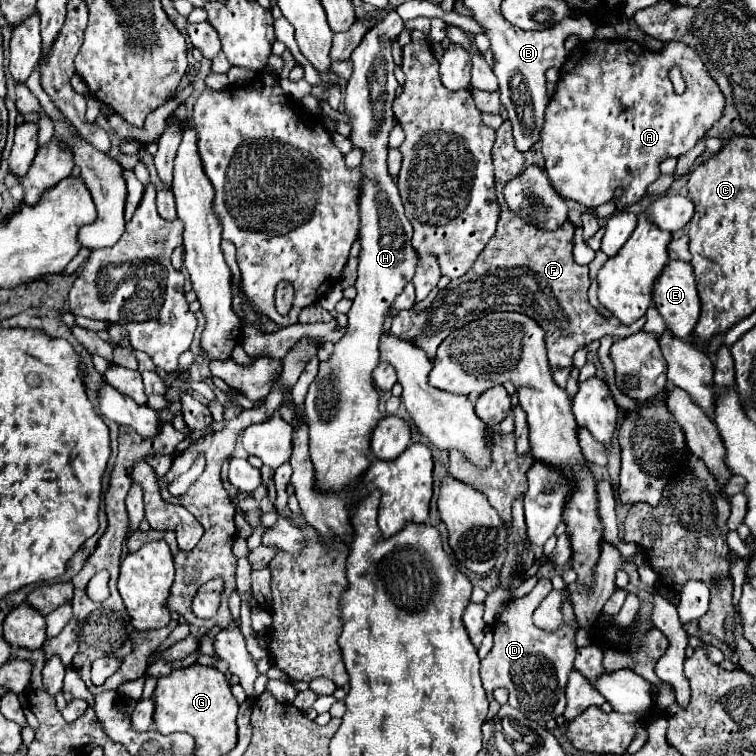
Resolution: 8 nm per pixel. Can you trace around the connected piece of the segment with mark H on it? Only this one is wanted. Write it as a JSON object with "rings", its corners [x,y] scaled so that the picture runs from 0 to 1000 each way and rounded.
{"rings":[[[516,13],[505,29],[500,29],[495,37],[487,40],[487,45],[479,50],[474,58],[476,66],[468,66],[466,82],[468,82],[468,98],[460,106],[458,114],[458,148],[463,153],[463,167],[466,167],[466,190],[471,196],[481,196],[481,209],[479,209],[479,267],[476,267],[476,317],[479,317],[479,333],[476,333],[476,352],[474,352],[474,370],[471,370],[471,394],[468,402],[460,413],[460,431],[455,444],[442,455],[442,463],[434,476],[423,479],[421,495],[415,505],[407,513],[405,521],[405,558],[410,566],[410,608],[415,614],[415,646],[426,651],[455,651],[463,646],[474,630],[479,630],[487,616],[489,616],[489,577],[500,558],[505,556],[505,545],[500,542],[500,516],[495,513],[492,505],[492,489],[503,479],[503,444],[508,442],[508,421],[524,397],[524,392],[534,384],[534,378],[545,370],[550,349],[553,349],[553,336],[545,328],[542,310],[545,299],[542,291],[534,283],[534,272],[524,249],[524,241],[513,230],[511,220],[511,204],[513,204],[513,177],[521,169],[521,148],[519,148],[519,132],[521,122],[526,116],[524,101],[521,101],[521,79],[519,79],[519,56],[526,53],[529,42],[534,37],[532,24],[526,21],[524,13]]]}

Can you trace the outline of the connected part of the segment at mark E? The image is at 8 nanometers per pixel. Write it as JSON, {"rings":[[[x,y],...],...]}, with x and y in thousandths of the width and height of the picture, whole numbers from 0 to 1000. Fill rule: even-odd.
{"rings":[[[884,344],[876,362],[868,368],[868,373],[862,378],[862,397],[865,397],[865,405],[870,407],[870,413],[876,415],[876,421],[881,423],[881,431],[889,439],[889,444],[899,447],[899,450],[913,450],[918,429],[926,418],[926,394],[921,386],[915,349],[905,347],[905,344]]]}

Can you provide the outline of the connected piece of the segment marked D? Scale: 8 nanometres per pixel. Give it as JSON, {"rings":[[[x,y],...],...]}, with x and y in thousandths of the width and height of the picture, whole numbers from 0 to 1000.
{"rings":[[[714,765],[712,772],[704,778],[701,786],[696,786],[688,794],[675,794],[667,810],[659,815],[651,836],[653,836],[653,854],[648,865],[638,873],[635,897],[640,913],[648,918],[656,907],[664,907],[672,913],[675,926],[672,931],[683,939],[690,939],[701,952],[712,952],[714,942],[728,942],[730,950],[738,950],[746,942],[749,923],[749,902],[751,892],[757,886],[759,870],[762,870],[762,849],[759,839],[765,833],[757,799],[749,796],[743,810],[749,817],[749,828],[743,828],[735,836],[720,836],[706,828],[704,812],[712,804],[712,799],[722,791],[722,786],[730,780],[730,772],[725,765]]]}

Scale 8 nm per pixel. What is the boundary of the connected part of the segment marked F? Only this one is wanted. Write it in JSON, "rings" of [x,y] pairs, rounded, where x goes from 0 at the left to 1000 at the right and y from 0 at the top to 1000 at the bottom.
{"rings":[[[672,159],[656,172],[651,212],[656,231],[657,265],[664,272],[656,310],[640,325],[627,352],[611,368],[598,370],[566,407],[561,407],[558,413],[548,407],[529,410],[526,418],[519,423],[519,442],[529,450],[540,450],[548,458],[558,460],[563,471],[571,476],[582,452],[595,439],[616,431],[619,426],[632,423],[646,413],[688,413],[706,421],[722,439],[720,452],[725,479],[728,487],[735,489],[757,484],[757,471],[767,458],[775,458],[802,442],[817,450],[849,437],[854,426],[852,421],[833,431],[825,431],[823,426],[817,426],[817,421],[802,423],[778,402],[778,352],[765,352],[757,341],[759,299],[754,294],[746,294],[738,304],[730,307],[693,294],[688,286],[672,278],[664,249],[669,241],[685,235],[696,225],[693,204],[688,204],[680,193],[677,167]]]}

